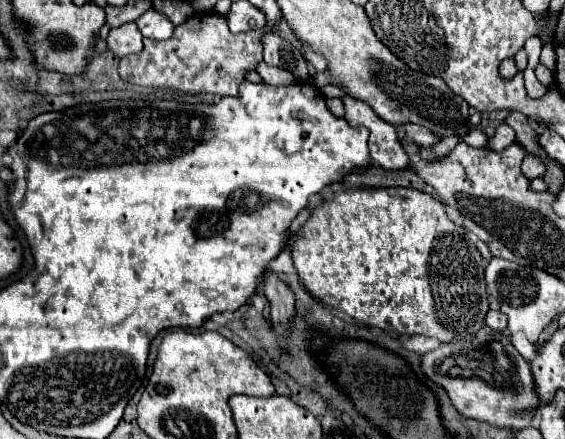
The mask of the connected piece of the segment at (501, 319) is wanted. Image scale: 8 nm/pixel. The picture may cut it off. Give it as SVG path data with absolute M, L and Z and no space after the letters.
M489 312L487 314L487 326L493 330L505 330L507 328L507 316L503 312Z

